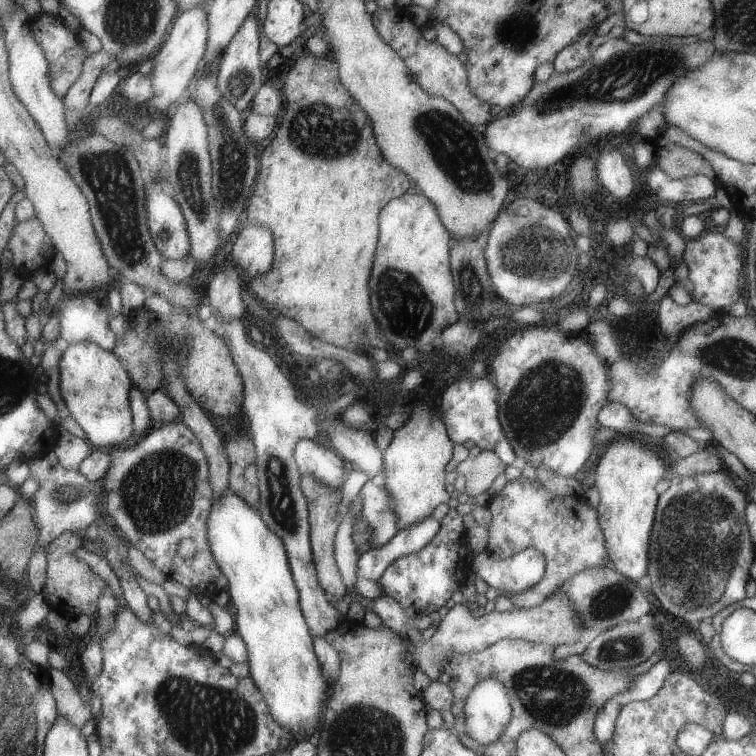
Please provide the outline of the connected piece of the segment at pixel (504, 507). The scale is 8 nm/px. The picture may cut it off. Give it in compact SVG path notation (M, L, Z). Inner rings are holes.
M527 478L510 480L502 488L501 494L489 500L487 509L492 516L489 527L489 544L486 552L494 560L506 560L526 547L536 548L546 560L544 578L539 584L520 594L500 594L508 597L514 607L532 608L546 602L548 596L562 590L571 578L586 568L606 568L610 558L604 544L604 532L598 524L598 508L590 505L584 496L568 494L559 496ZM556 556L568 556L564 564L556 562Z

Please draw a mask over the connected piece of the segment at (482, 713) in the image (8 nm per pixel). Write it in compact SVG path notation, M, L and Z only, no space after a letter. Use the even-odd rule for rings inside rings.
M488 678L475 685L464 707L466 731L479 744L500 738L512 720L512 706L505 686Z

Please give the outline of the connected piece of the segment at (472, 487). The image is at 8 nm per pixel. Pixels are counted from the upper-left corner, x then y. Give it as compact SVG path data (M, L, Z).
M482 451L476 458L468 457L464 462L460 462L453 476L464 476L465 493L475 497L488 491L494 480L505 472L506 468L507 465L503 464L494 452Z

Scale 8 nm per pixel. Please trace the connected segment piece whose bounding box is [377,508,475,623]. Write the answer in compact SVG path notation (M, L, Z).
M451 508L439 522L438 534L425 548L414 554L410 552L408 556L396 558L377 581L383 595L396 600L404 608L406 617L413 623L423 614L436 616L436 611L452 599L452 594L457 590L461 591L462 584L468 581L473 571L475 554L469 545L468 530L463 524L460 512L457 508Z

